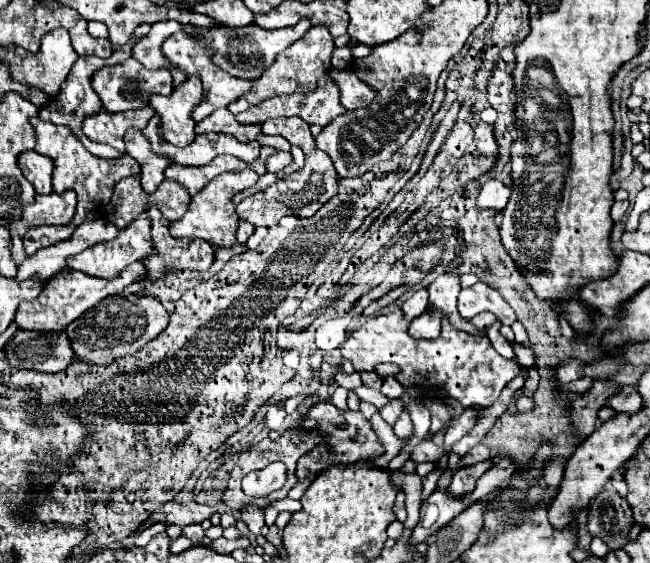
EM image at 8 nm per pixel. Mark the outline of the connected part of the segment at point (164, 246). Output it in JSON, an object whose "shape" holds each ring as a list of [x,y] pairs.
{"shape":[[[149,208],[147,214],[151,218],[151,240],[156,252],[141,260],[149,270],[144,282],[153,284],[176,270],[209,270],[213,264],[211,244],[199,238],[171,238],[167,218],[155,208]]]}

